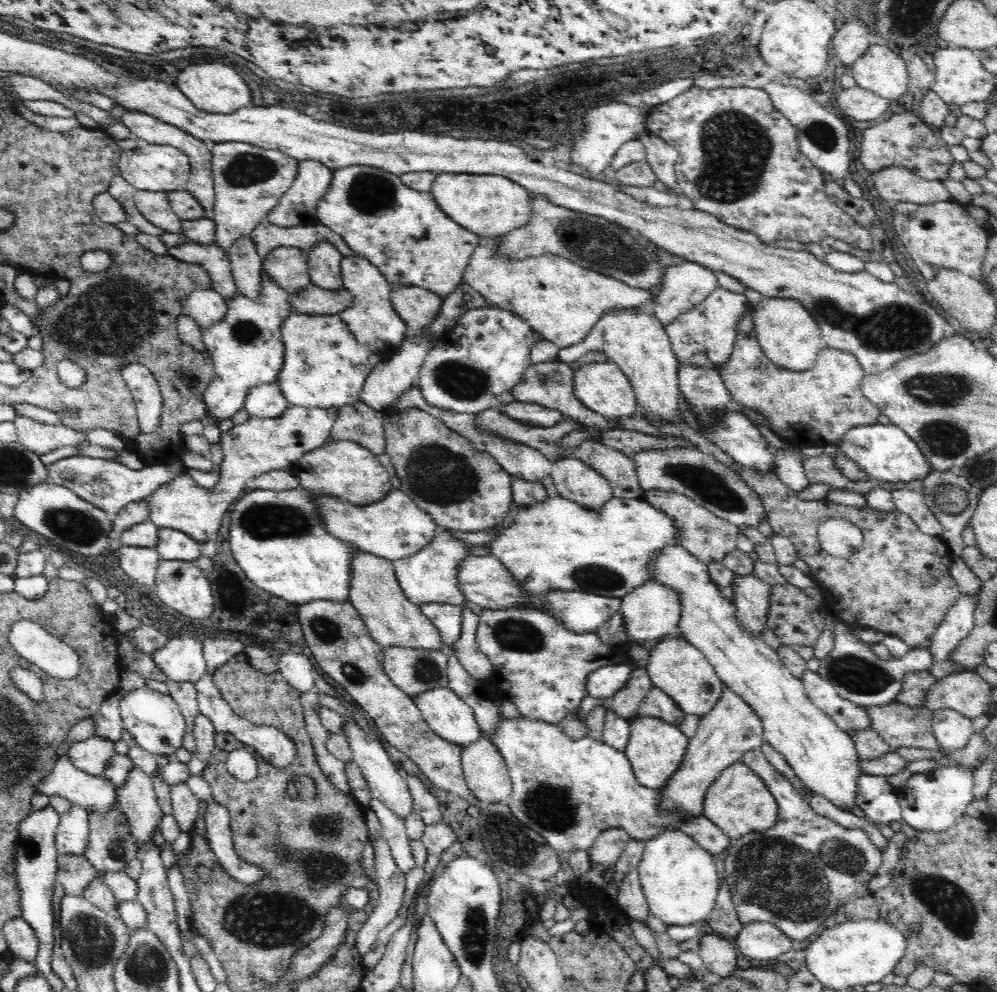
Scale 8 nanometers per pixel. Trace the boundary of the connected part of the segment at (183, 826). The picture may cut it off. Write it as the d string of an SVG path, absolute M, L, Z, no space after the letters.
M184 782L169 786L173 815L181 832L191 832L197 819L199 801Z

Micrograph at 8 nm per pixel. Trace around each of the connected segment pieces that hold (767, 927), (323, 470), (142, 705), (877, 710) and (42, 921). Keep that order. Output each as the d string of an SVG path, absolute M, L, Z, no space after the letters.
M752 922L744 924L738 939L733 943L742 955L766 962L789 957L794 942L769 922Z
M339 440L327 442L321 448L316 448L307 454L304 454L298 460L291 470L296 473L300 484L311 491L318 493L328 493L336 497L342 497L357 505L367 505L383 499L393 488L391 485L391 476L382 464L376 459L368 448L363 448L358 443L353 443L351 440Z
M147 686L128 691L120 700L123 726L134 736L139 747L156 756L166 755L170 758L183 747L186 734L186 717L180 705L170 696L156 692Z
M894 701L863 709L870 726L892 750L902 746L939 749L933 735L933 713L923 705L910 706Z
M51 806L35 810L30 818L20 824L20 846L16 850L17 882L21 890L23 919L30 924L39 939L39 952L35 965L42 975L51 972L51 956L55 946L53 899L56 893L57 873L59 870L56 848L56 830L60 817Z

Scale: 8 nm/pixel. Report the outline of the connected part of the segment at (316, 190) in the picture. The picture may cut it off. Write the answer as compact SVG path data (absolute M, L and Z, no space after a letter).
M304 160L298 162L298 174L292 184L272 208L265 218L270 224L278 227L290 228L294 226L306 226L317 222L318 204L326 198L326 194L332 188L334 170L324 166L317 160Z

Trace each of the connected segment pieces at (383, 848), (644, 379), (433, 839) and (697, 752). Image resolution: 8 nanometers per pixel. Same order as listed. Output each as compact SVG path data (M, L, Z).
M371 808L365 809L363 813L367 826L368 840L373 848L375 856L375 882L379 889L379 902L376 908L374 908L374 912L368 916L368 919L364 921L362 928L358 930L355 944L361 955L364 955L371 950L376 942L376 938L380 935L380 932L382 932L392 920L398 917L398 912L400 912L400 908L402 908L404 893L406 890L405 875L400 872L398 867L396 867L396 862L391 855L391 848L389 847L387 840L383 837L382 827L379 823L378 817Z
M622 308L608 312L606 316L600 318L584 342L560 348L556 360L572 365L581 356L593 350L604 351L610 362L617 364L617 367L628 377L634 390L638 412L646 421L664 421L668 425L684 422L681 412L683 399L678 380L679 362L665 327L649 310L631 312L630 308Z
M438 822L432 826L425 826L424 836L421 841L427 850L427 861L425 863L425 877L420 885L426 886L434 880L433 873L436 871L442 853L456 842L455 830L445 822Z
M725 685L720 700L712 710L699 720L696 734L689 738L684 758L661 788L658 797L659 816L700 816L704 799L712 781L731 764L740 761L743 752L758 748L765 741L761 720L737 694Z

